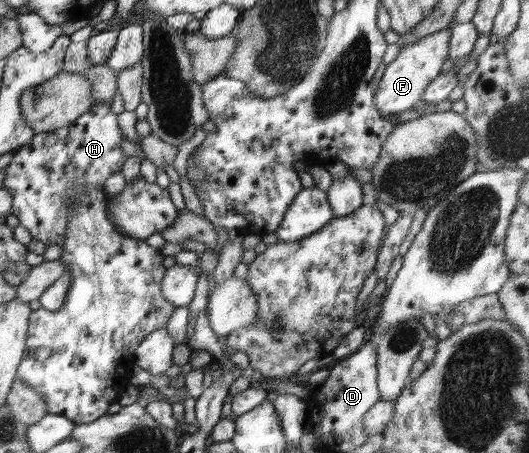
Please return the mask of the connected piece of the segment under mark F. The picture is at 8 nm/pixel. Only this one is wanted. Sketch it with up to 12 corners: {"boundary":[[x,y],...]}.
{"boundary":[[450,28],[401,47],[375,92],[384,118],[423,104]]}

